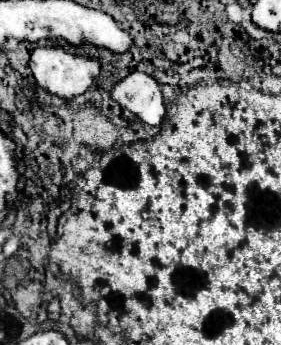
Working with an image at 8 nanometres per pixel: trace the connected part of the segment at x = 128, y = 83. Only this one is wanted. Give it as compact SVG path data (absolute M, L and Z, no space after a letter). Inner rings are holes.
M135 71L135 78L128 75L118 81L114 91L110 91L110 99L134 113L144 125L160 125L166 113L160 85L144 72Z

